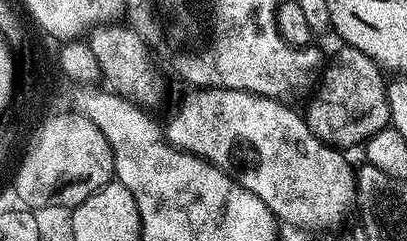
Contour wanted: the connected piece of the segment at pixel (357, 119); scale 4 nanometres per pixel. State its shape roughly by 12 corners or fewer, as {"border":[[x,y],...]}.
{"border":[[350,47],[326,64],[305,120],[346,149],[388,128],[384,70]]}

